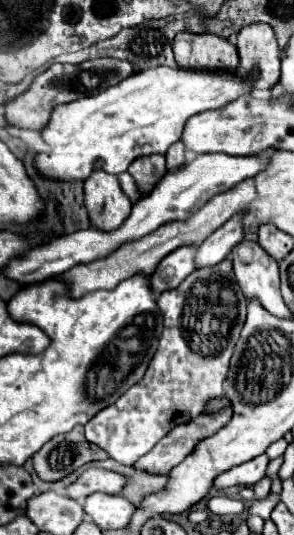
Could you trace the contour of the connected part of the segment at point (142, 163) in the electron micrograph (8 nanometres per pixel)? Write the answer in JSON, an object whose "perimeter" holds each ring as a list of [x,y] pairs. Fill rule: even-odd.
{"perimeter":[[[153,154],[153,156],[143,156],[143,158],[137,158],[129,170],[127,170],[133,178],[135,178],[135,184],[141,192],[141,196],[147,196],[155,184],[167,174],[167,168],[165,168],[165,156],[161,154]]]}

